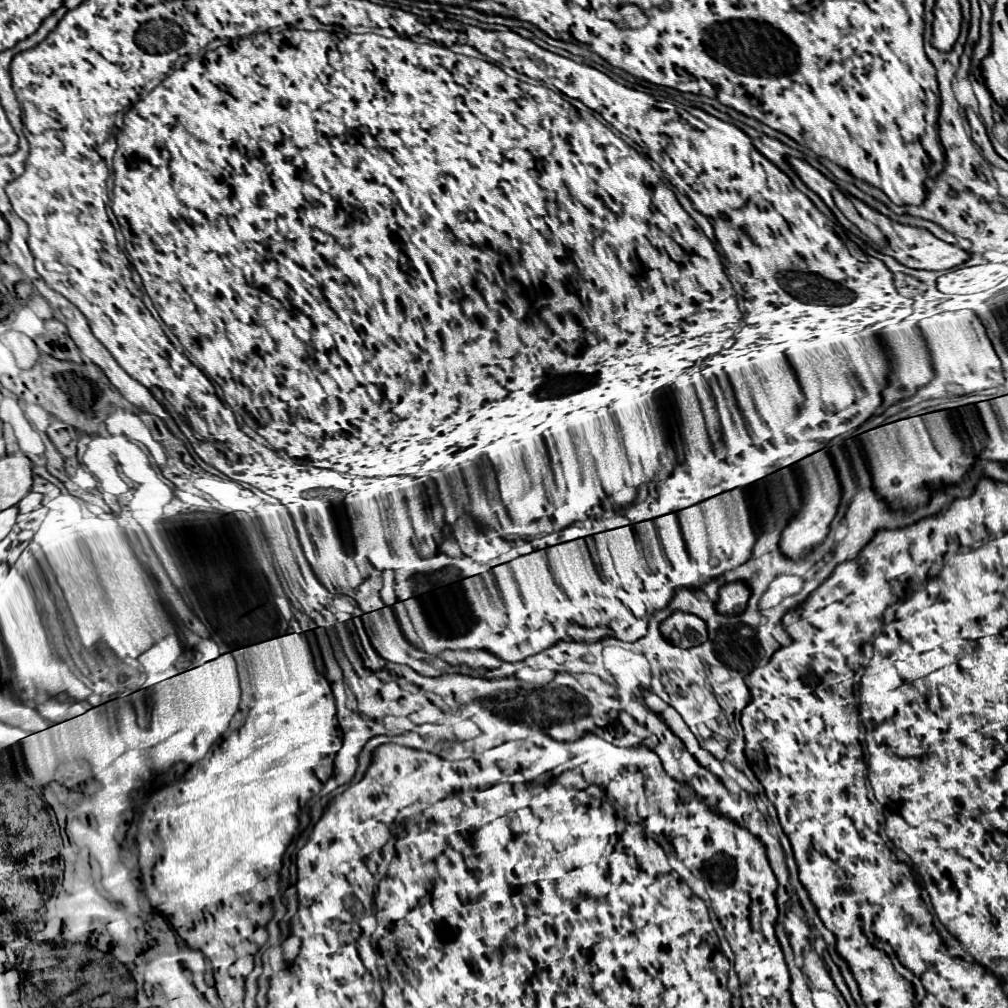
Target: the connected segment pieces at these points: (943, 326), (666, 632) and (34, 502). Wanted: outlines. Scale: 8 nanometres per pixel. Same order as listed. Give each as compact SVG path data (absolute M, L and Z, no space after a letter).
M955 311L955 313L941 313L929 319L923 319L919 323L919 329L929 345L931 357L933 357L933 369L935 377L931 379L929 385L921 387L911 399L899 401L897 403L897 413L917 405L921 401L929 399L939 399L939 397L957 397L957 395L969 395L977 393L983 389L999 387L1003 385L1003 371L1001 371L1001 361L985 333L985 327L977 319L973 311Z
M675 611L671 617L667 617L659 629L661 629L661 635L669 643L681 649L689 649L689 647L695 647L707 641L705 623L699 617L687 615L681 611Z
M31 491L27 497L23 497L23 499L19 501L19 505L17 505L17 507L19 507L19 513L29 513L29 511L37 509L37 505L41 503L41 499L43 499L43 497L41 497L39 493L33 493L33 491Z

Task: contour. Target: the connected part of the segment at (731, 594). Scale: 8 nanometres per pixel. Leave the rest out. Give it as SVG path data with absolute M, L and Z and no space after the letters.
M727 583L719 589L719 599L715 605L717 613L723 615L731 615L735 611L743 611L747 607L747 599L749 599L749 591L743 583Z

